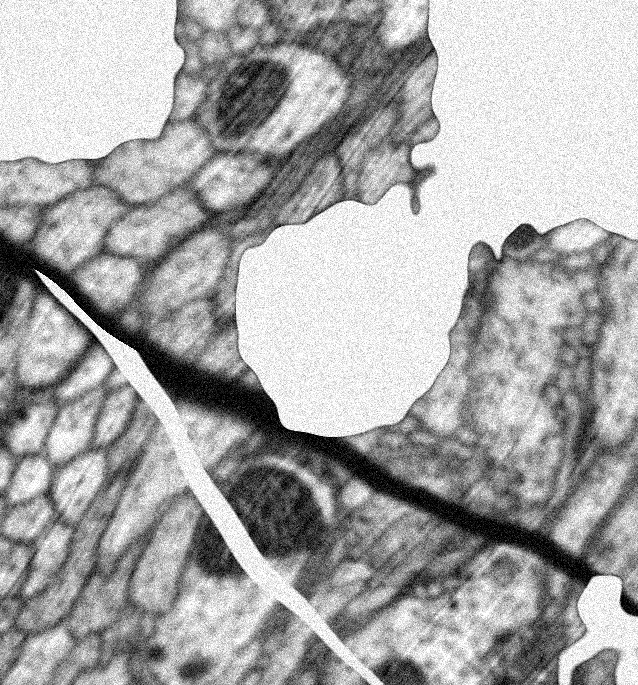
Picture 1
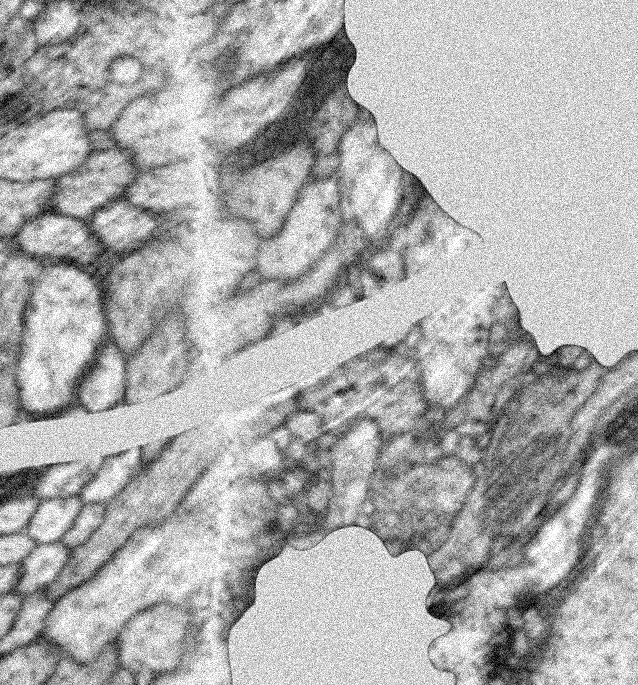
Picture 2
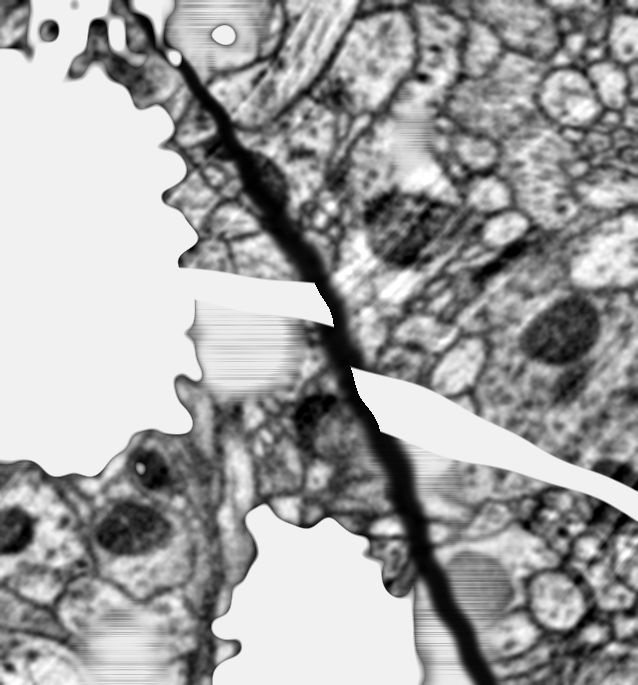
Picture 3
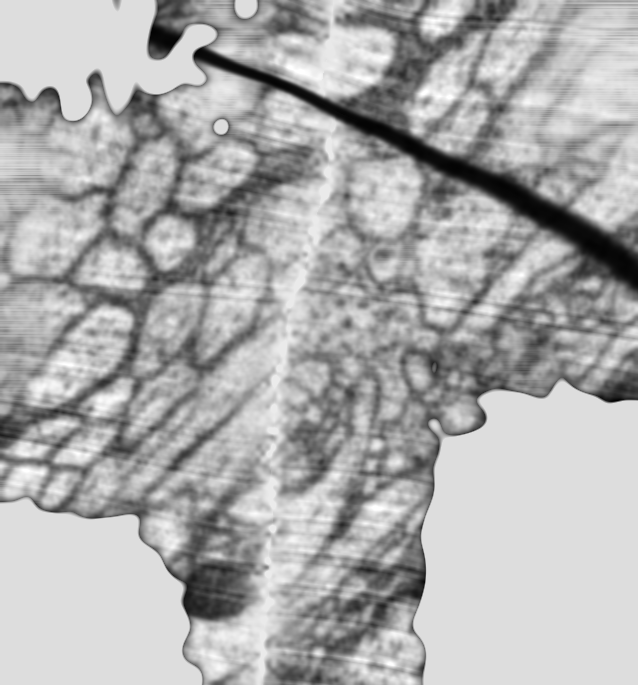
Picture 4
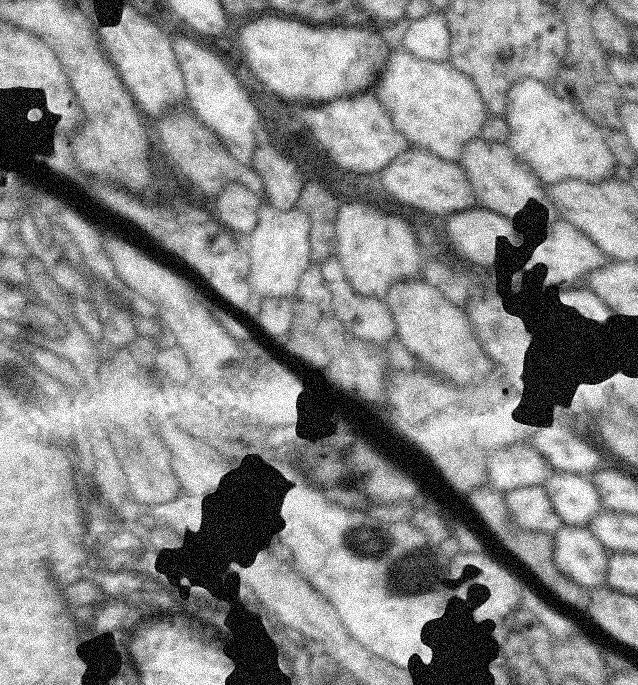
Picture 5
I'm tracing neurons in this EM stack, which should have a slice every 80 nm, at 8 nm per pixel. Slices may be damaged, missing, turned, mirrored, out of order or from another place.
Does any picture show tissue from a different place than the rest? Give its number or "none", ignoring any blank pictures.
3

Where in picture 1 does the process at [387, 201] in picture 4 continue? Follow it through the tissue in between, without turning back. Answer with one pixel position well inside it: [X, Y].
[385, 176]

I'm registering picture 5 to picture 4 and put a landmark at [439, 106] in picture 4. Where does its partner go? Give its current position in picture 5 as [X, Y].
[207, 105]

